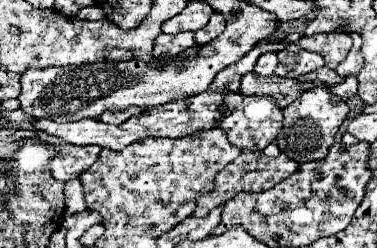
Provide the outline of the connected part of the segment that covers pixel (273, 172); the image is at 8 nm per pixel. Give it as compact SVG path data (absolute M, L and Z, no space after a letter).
M241 152L241 156L237 160L233 160L233 164L227 164L217 174L215 190L209 196L199 196L199 202L197 202L197 208L195 208L193 216L205 216L205 212L209 212L213 206L231 200L239 192L263 192L263 190L269 190L275 184L279 184L281 180L285 180L287 176L291 176L297 170L297 166L299 164L289 160L285 154L279 154L277 158L269 158L263 152Z

